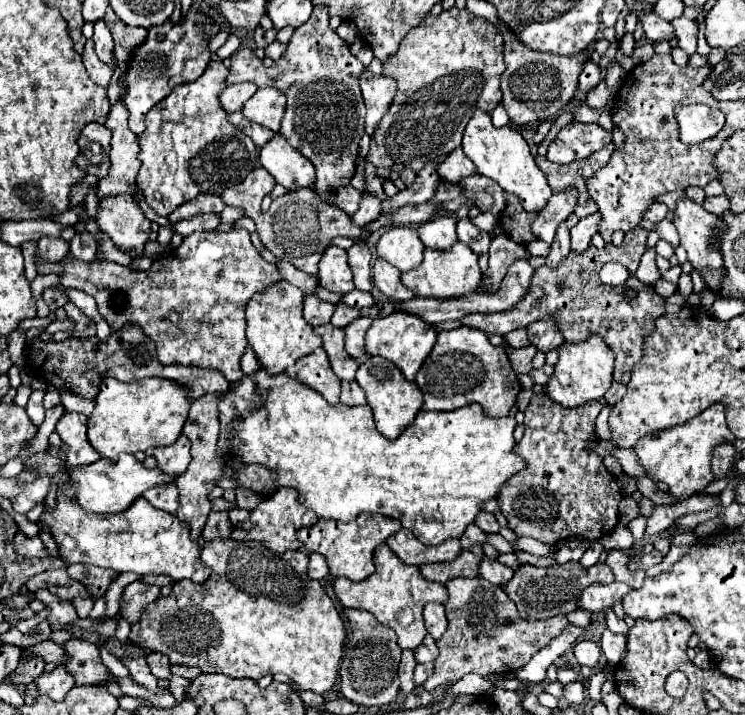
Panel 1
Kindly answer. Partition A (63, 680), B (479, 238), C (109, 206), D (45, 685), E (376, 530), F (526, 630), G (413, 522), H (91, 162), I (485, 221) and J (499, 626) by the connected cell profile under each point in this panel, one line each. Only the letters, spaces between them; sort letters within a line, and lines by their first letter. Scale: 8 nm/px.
A D
B
C
E
F J
G
H
I

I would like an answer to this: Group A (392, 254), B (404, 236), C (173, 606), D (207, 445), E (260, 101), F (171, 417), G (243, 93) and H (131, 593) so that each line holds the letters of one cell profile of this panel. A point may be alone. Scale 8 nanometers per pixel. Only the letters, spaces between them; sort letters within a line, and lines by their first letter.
A B
C
D
E
F
G
H

